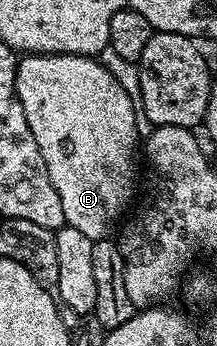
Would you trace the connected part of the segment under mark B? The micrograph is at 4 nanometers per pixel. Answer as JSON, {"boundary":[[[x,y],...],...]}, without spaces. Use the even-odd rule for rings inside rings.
{"boundary":[[[78,54],[25,55],[16,72],[16,92],[28,116],[28,128],[32,128],[32,136],[36,136],[36,148],[40,148],[40,156],[44,156],[48,180],[52,180],[52,188],[56,188],[56,196],[60,196],[66,225],[95,240],[111,237],[110,229],[123,221],[136,198],[134,157],[140,154],[140,127],[128,92],[116,84],[116,76],[112,76],[101,61],[81,58]]]}

